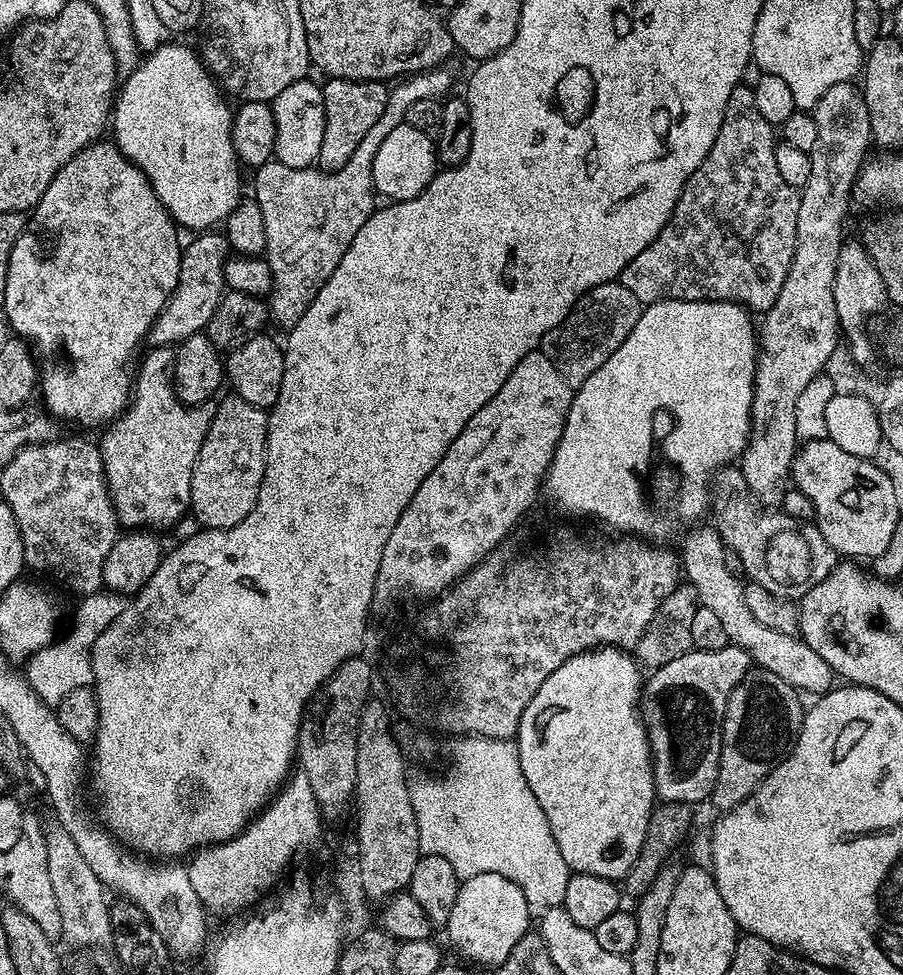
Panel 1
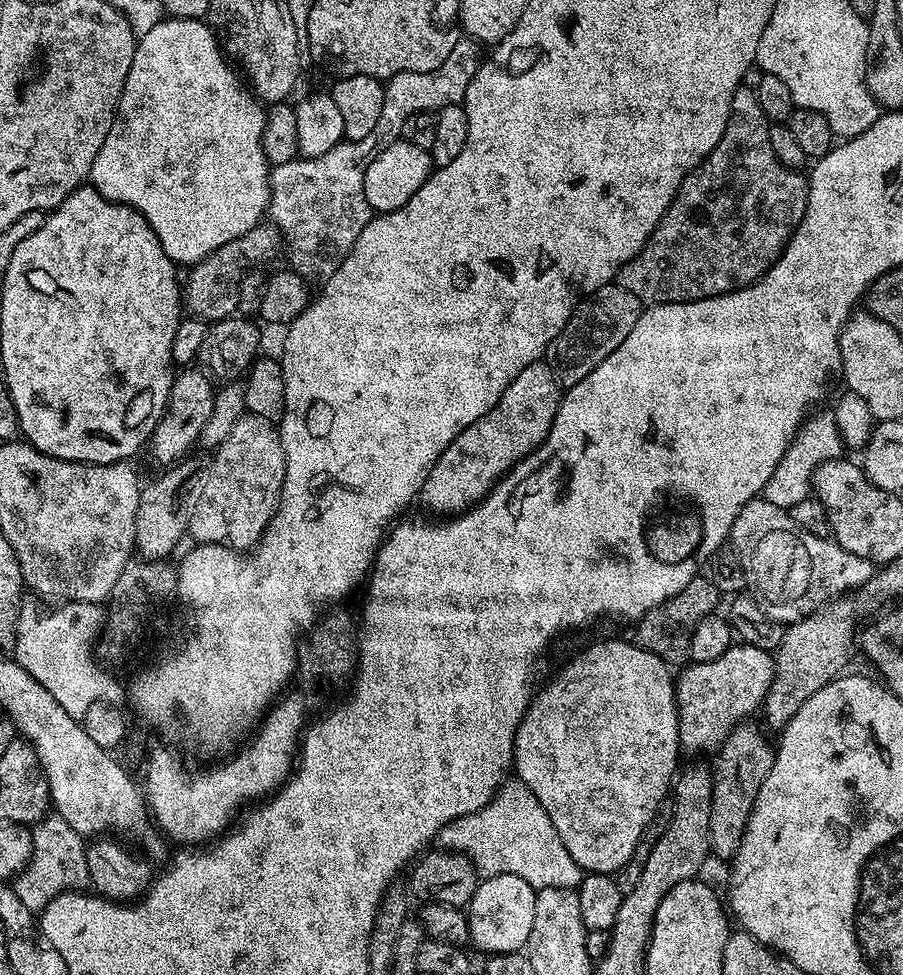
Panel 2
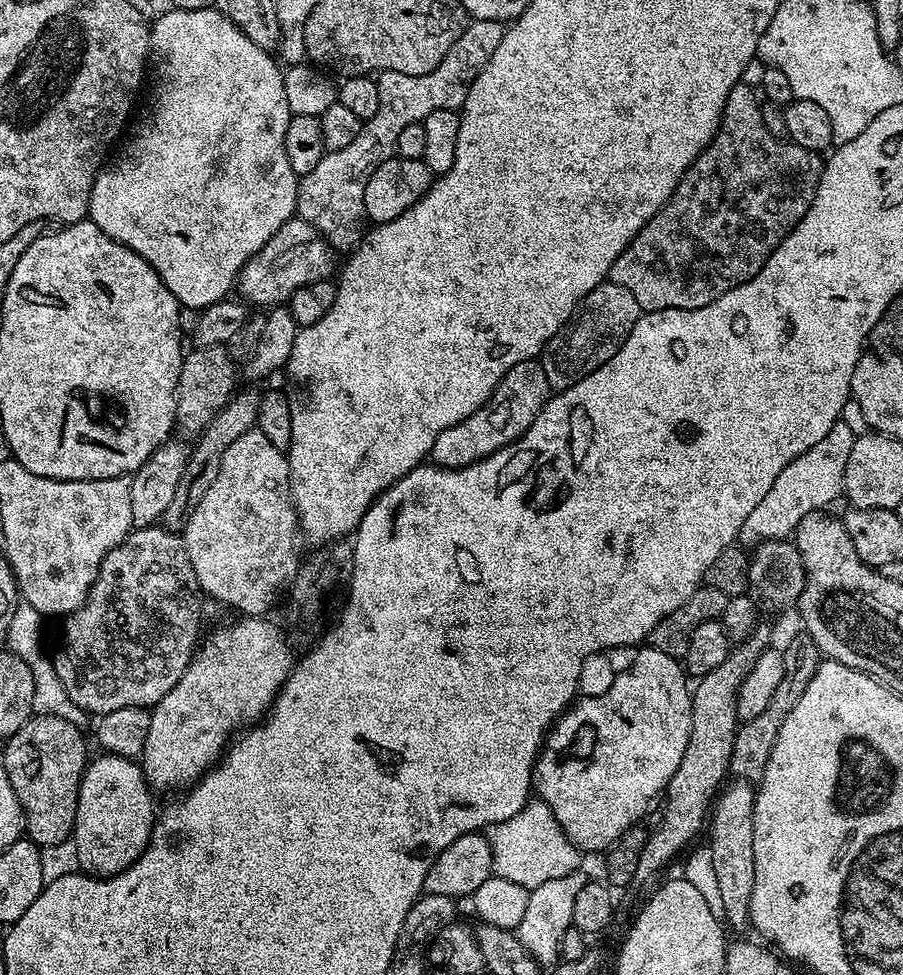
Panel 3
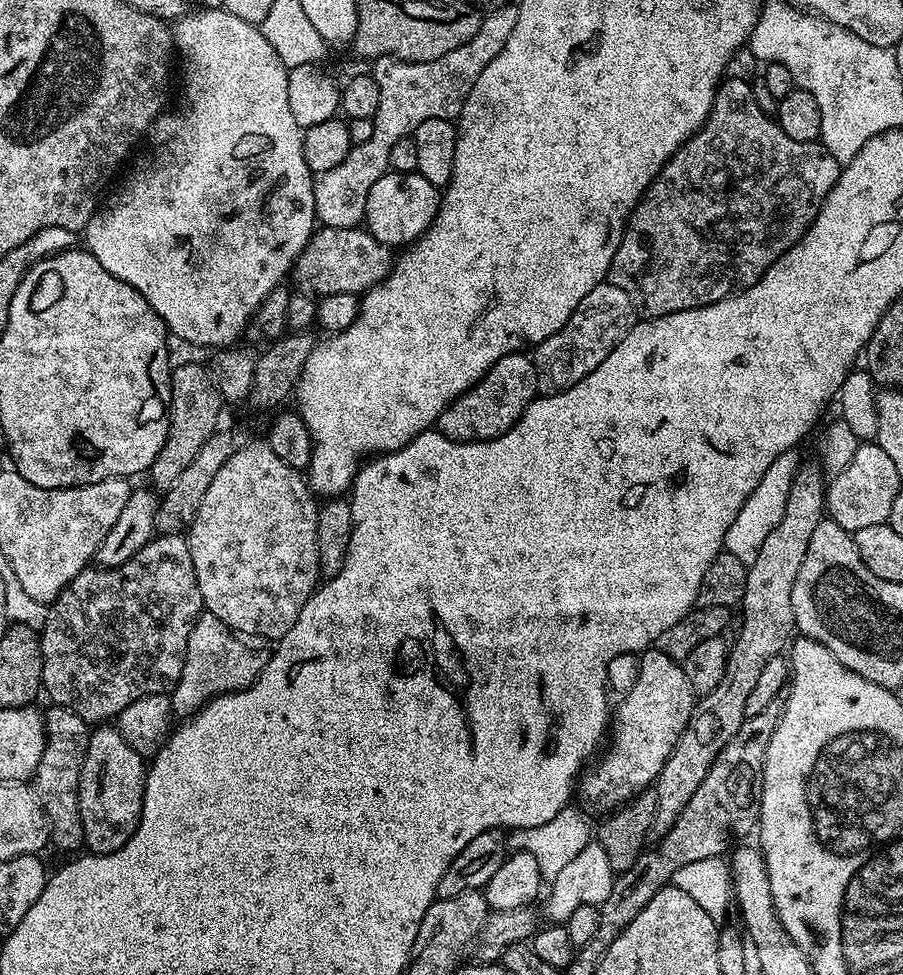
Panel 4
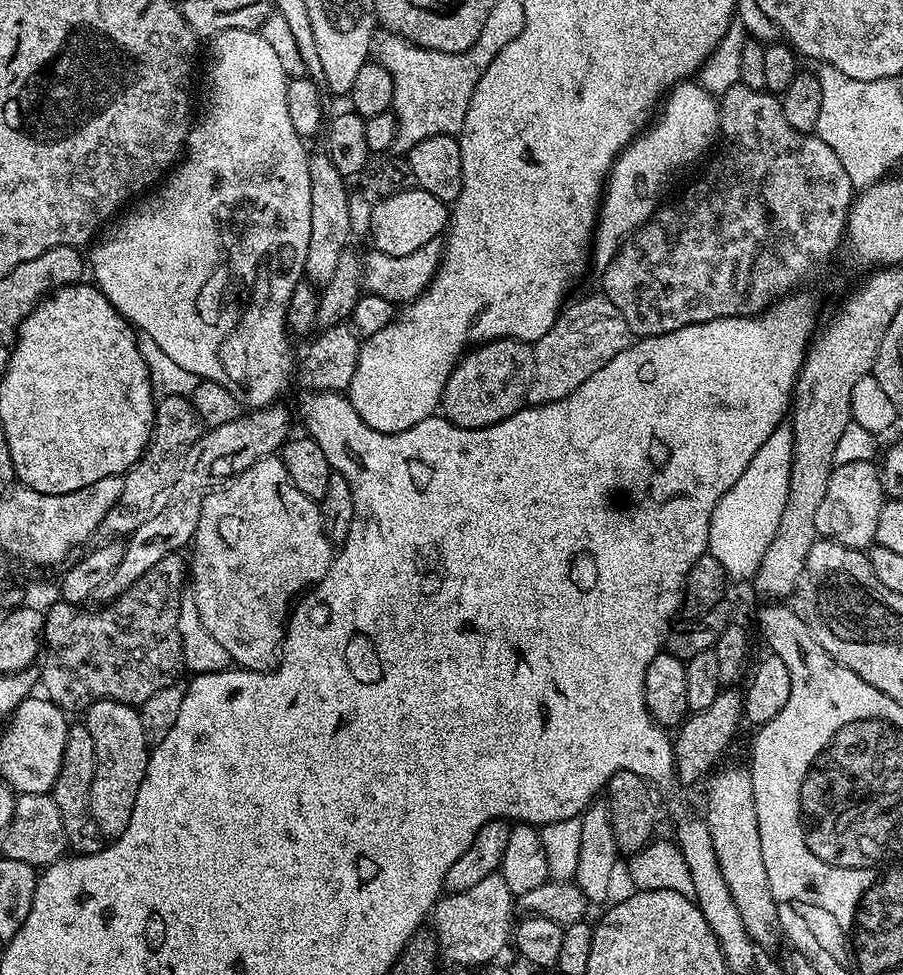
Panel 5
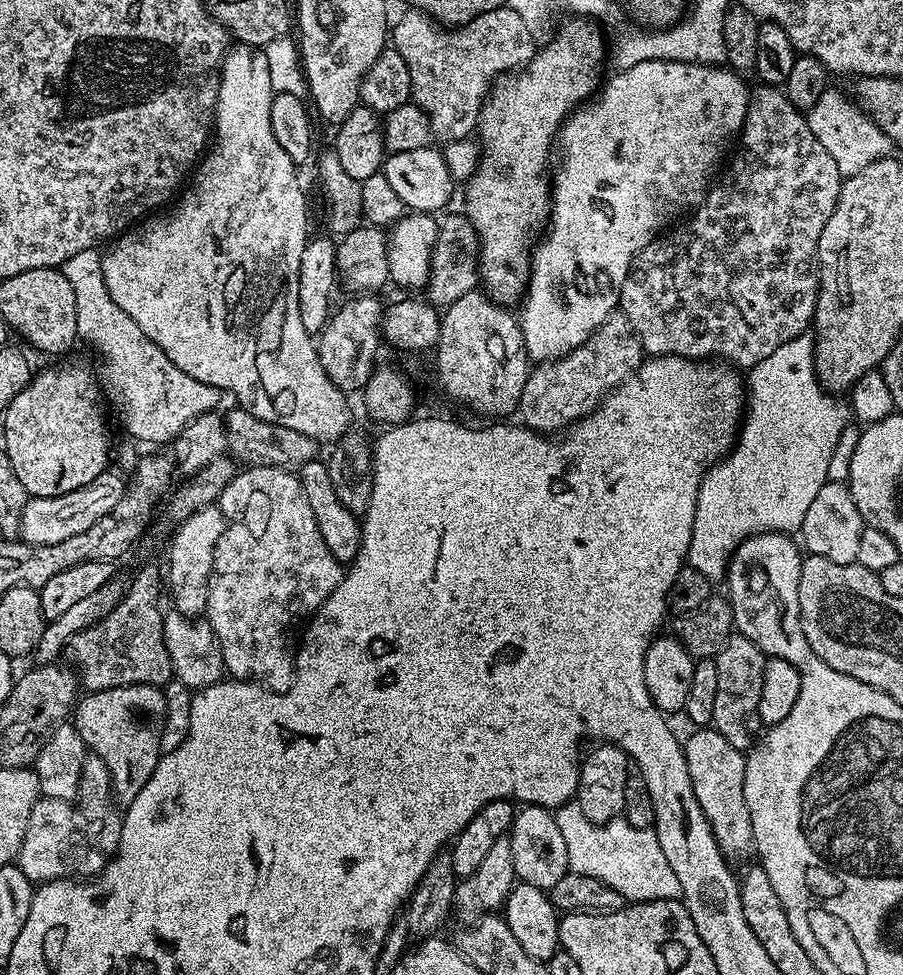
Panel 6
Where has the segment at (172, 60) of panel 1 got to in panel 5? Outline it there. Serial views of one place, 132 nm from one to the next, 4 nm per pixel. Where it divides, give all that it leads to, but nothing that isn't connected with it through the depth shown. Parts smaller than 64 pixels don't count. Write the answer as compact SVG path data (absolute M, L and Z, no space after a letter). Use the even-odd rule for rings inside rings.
M222 30L211 37L209 44L212 45L208 48L208 65L204 68L204 109L201 112L199 109L192 127L188 129L188 142L182 159L155 191L139 201L141 204L137 208L129 207L119 219L103 229L102 235L91 245L92 253L87 253L86 260L90 265L91 279L100 293L123 314L133 329L154 338L154 342L158 342L162 351L178 362L182 370L190 370L190 374L201 380L226 386L226 390L234 394L240 405L255 410L275 405L279 401L276 399L287 390L288 383L294 380L294 356L291 356L292 348L288 345L288 303L290 294L302 283L306 246L310 246L310 152L304 149L305 141L298 130L294 130L290 113L286 110L286 90L290 77L282 70L275 51L268 45L264 35L258 30Z

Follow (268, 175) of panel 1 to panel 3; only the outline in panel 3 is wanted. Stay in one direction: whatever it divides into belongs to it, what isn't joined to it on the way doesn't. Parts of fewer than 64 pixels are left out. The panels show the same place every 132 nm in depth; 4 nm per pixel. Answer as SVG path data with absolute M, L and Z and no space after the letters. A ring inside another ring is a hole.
M472 20L469 25L469 28L467 25L461 31L459 40L448 51L446 58L442 58L442 62L438 62L430 74L411 76L397 72L379 73L376 85L380 105L374 118L361 123L358 138L354 138L354 142L342 146L342 150L325 151L322 162L318 162L318 166L314 166L314 170L305 176L299 177L296 185L296 216L319 230L333 249L351 250L365 235L366 182L378 165L392 159L398 134L402 134L405 126L421 123L430 110L459 110L464 107L466 94L474 78L482 74L482 66L490 62L490 54L498 50L505 29L499 20Z

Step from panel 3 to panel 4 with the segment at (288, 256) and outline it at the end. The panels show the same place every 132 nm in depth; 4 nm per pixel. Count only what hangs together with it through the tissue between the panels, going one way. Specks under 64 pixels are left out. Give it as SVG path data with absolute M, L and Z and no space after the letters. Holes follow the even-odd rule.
M321 227L313 231L311 240L296 257L290 276L300 283L301 293L318 298L330 294L363 294L384 281L393 263L393 249L379 244L363 227Z

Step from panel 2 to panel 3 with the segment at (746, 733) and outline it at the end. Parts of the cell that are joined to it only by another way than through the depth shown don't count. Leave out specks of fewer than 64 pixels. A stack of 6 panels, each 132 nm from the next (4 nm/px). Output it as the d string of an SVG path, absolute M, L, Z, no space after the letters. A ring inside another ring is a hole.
M743 778L733 779L733 784L719 793L710 810L714 871L718 882L718 894L722 894L722 920L729 929L749 923L750 894L754 890L754 802L756 788Z

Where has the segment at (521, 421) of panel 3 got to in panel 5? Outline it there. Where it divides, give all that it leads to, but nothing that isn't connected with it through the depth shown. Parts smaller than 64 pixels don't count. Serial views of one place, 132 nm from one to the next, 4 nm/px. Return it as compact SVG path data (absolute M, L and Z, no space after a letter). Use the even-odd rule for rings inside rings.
M489 340L487 344L475 345L456 361L454 370L444 387L439 411L444 419L459 428L485 428L510 418L525 407L528 387L534 378L533 345L522 340Z

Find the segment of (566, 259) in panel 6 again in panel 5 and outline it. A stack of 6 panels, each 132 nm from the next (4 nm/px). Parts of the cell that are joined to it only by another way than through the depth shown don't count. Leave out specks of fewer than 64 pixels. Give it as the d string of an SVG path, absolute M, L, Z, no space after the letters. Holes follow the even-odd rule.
M681 82L668 89L654 119L620 151L608 171L590 249L591 259L597 260L597 265L609 264L621 244L651 220L665 199L664 191L675 182L676 175L686 171L708 147L713 147L712 135L715 137L719 131L717 97L696 82Z

